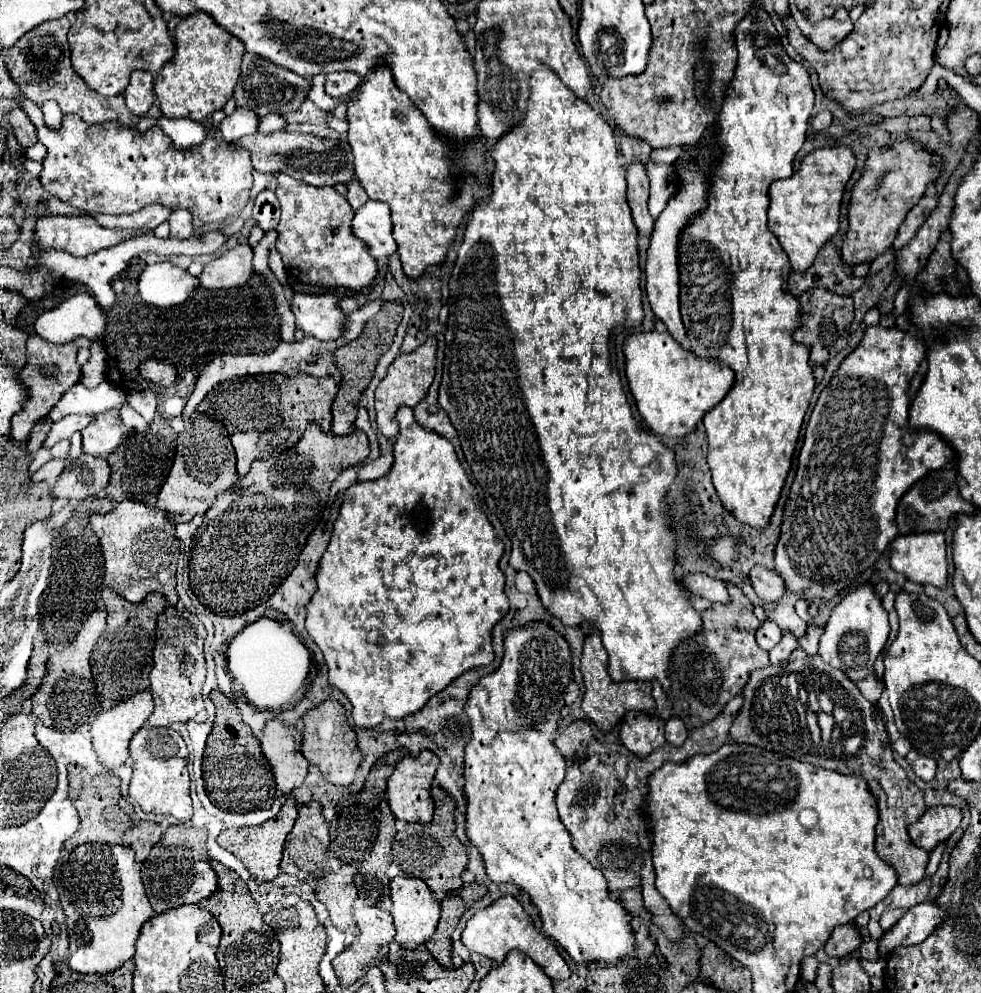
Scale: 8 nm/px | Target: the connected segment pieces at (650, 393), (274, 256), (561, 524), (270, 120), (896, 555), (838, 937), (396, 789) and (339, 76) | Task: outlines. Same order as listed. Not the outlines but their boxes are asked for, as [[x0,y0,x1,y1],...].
[[625,332,735,438],[269,248,287,286],[439,64,701,696],[259,114,287,132],[891,532,947,590],[825,924,863,958],[387,750,439,824],[325,72,361,96]]

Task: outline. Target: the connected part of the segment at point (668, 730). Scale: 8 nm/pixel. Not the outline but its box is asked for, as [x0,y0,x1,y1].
[665,718,687,746]

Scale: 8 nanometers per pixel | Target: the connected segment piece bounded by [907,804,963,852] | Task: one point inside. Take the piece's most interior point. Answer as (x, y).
(938, 823)

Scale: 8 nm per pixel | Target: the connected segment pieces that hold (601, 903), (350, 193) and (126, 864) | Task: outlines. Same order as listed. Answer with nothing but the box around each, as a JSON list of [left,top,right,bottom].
[[465,622,635,964],[345,176,369,210],[55,844,155,972]]

